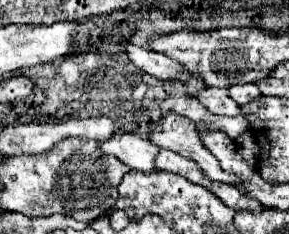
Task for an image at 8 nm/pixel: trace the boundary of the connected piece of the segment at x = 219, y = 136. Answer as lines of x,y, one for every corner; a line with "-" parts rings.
202,132
202,144
218,158
220,166
226,170
226,172
234,172
234,174
242,174
242,178
248,178
250,174
258,172
256,168
248,166
244,162
244,158
238,154
236,146
234,146
234,140
230,140
224,132

